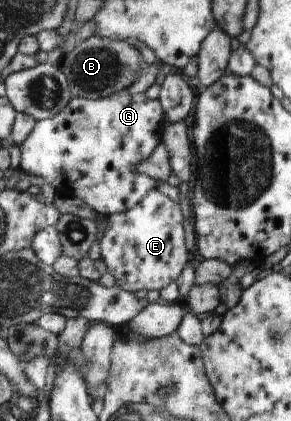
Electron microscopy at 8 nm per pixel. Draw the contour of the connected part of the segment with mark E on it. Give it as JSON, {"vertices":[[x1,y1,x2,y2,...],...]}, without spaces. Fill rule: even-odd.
{"vertices":[[152,189,132,210,109,216,106,222,105,233,97,249,107,266,107,272,114,276,118,287,131,293,160,290,180,276,190,252,184,242,178,202]]}

